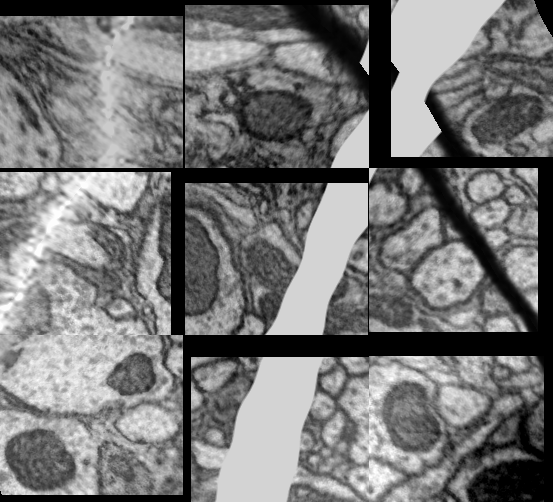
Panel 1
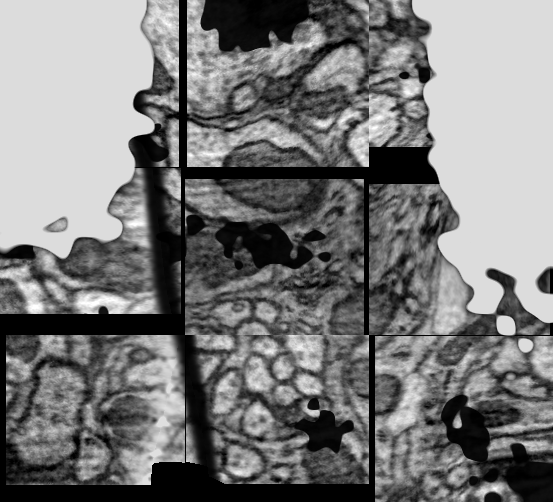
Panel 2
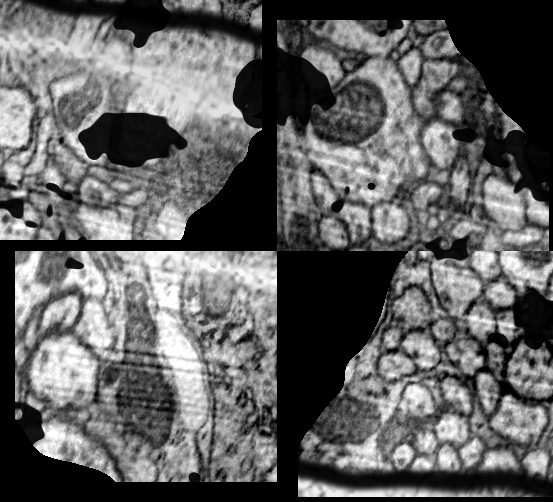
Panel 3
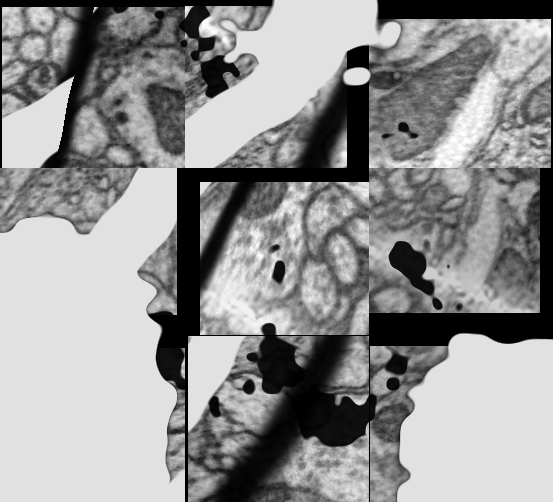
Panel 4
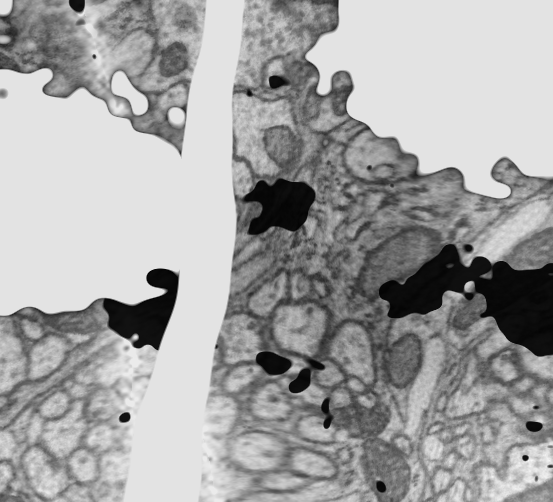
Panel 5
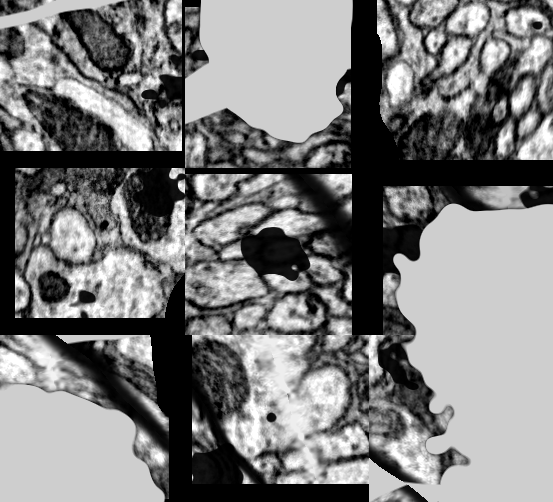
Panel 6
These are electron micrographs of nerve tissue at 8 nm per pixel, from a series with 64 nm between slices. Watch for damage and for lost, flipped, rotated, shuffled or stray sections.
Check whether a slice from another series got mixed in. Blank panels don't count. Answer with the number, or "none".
none

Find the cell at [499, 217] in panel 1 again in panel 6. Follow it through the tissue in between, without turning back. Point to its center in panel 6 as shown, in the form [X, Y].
[471, 18]

